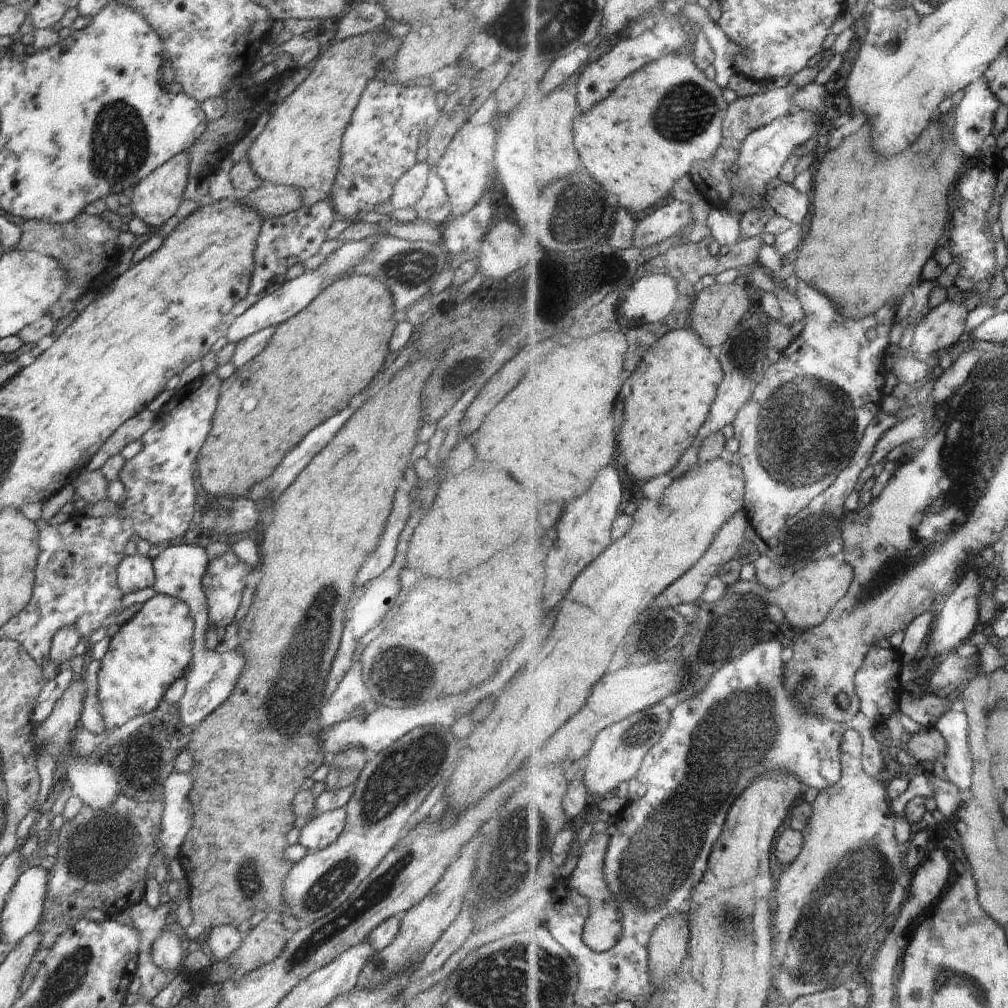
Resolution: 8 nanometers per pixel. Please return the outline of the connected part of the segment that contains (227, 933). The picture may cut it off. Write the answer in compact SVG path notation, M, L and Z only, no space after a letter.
M232 925L213 927L209 932L205 950L210 954L211 962L220 962L230 958L240 948L243 935Z

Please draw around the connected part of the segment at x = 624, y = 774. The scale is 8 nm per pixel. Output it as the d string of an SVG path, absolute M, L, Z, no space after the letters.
M649 706L646 710L622 720L620 724L613 724L605 728L604 732L598 735L582 771L592 801L597 801L605 794L612 794L612 791L618 788L621 782L629 782L638 776L646 756L662 740L666 730L669 729L670 720L673 718L670 708L668 706L651 706L652 708Z

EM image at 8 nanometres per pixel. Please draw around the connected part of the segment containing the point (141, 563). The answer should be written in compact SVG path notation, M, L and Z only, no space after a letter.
M140 553L125 555L116 572L118 572L118 588L124 595L154 586L153 560Z

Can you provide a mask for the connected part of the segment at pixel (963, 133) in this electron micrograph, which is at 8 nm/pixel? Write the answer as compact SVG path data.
M984 77L980 82L970 84L965 92L958 114L956 140L966 156L972 157L985 154L984 142L992 134L996 115L1003 104Z

